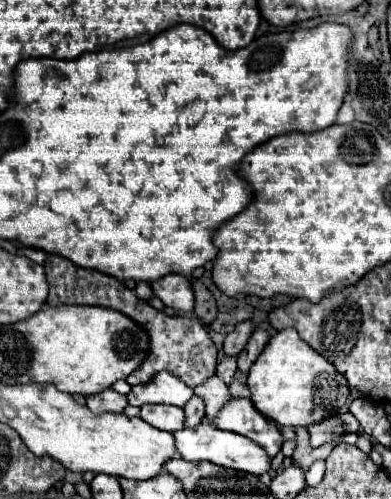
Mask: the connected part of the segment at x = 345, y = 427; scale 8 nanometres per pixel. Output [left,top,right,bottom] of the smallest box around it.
[307,412,359,448]

